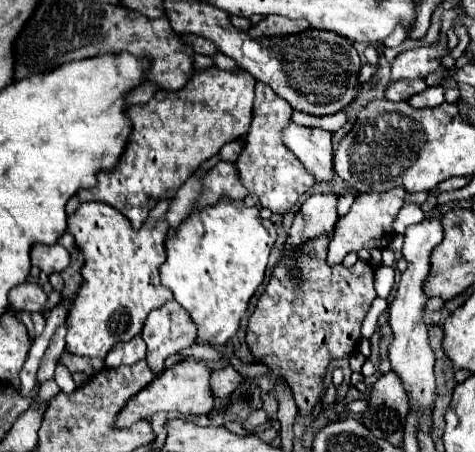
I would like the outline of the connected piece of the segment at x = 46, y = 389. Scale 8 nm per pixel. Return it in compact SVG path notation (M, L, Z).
M49 379L49 381L41 383L41 387L39 387L39 391L37 391L37 397L33 399L33 405L37 405L37 403L45 403L45 405L47 405L57 393L59 393L57 383L55 383L53 379Z

